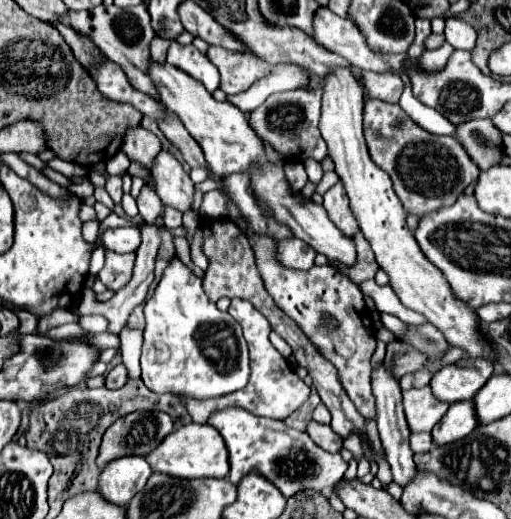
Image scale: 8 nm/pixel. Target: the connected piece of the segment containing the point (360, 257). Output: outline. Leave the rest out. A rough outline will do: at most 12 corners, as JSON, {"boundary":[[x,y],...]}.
{"boundary":[[361,233],[355,235],[357,263],[353,267],[329,261],[359,285],[373,279],[379,265]]}

